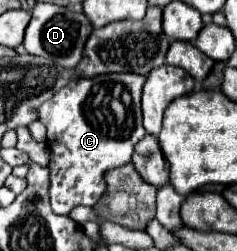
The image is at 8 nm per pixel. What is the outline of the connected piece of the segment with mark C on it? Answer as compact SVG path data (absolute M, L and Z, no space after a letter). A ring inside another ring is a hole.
M134 72L124 74L100 74L94 78L82 78L66 84L50 100L40 106L40 122L48 128L48 146L52 150L50 160L50 202L56 214L68 214L74 206L94 206L106 192L106 172L130 162L134 146L144 138L140 96L146 78Z

